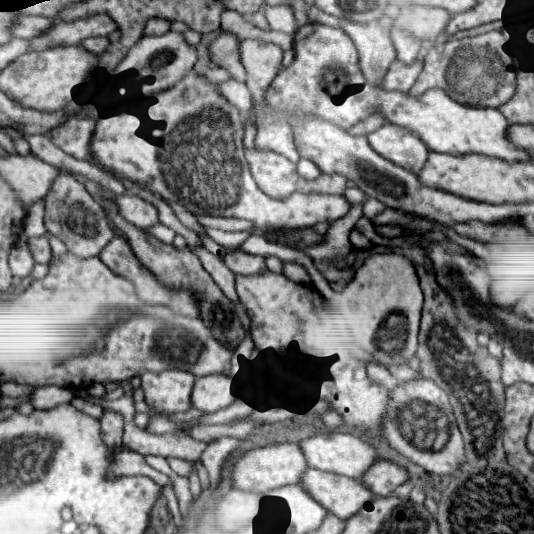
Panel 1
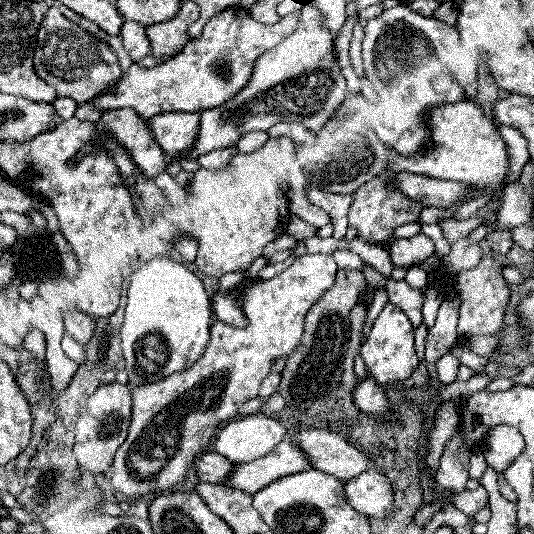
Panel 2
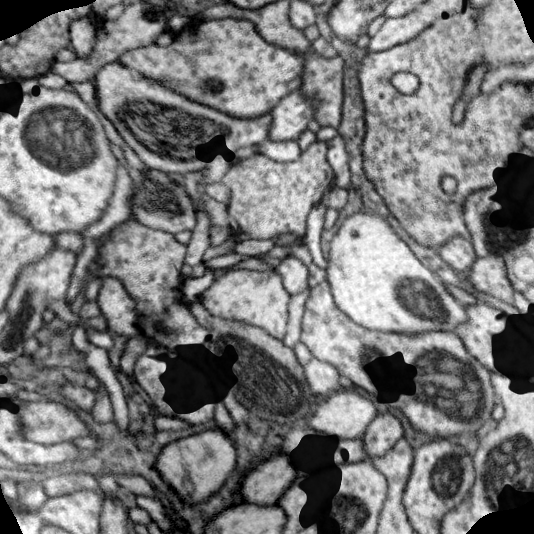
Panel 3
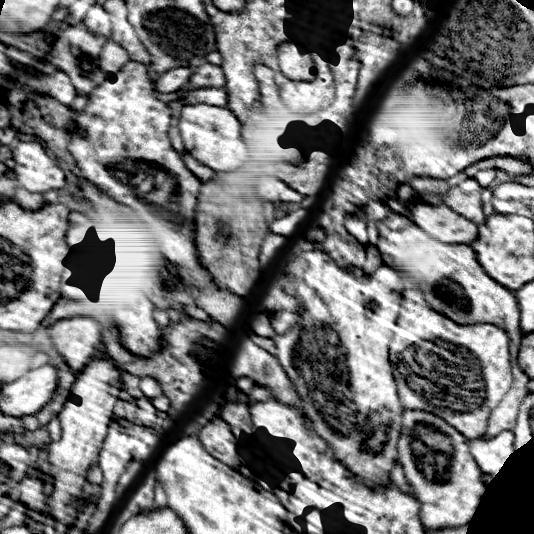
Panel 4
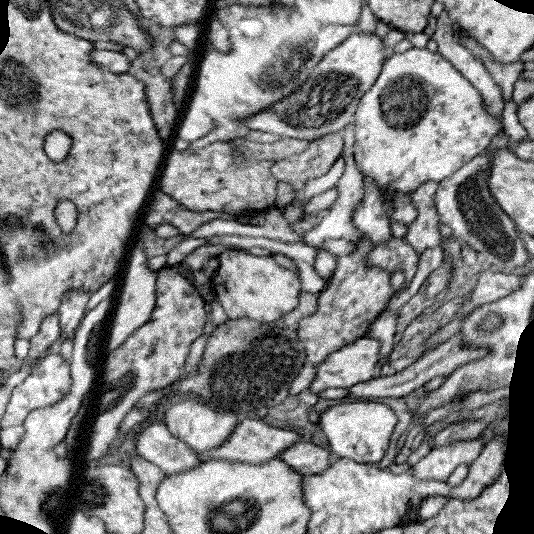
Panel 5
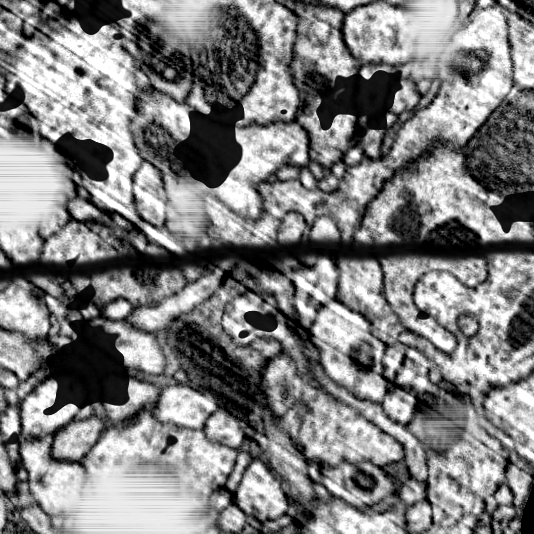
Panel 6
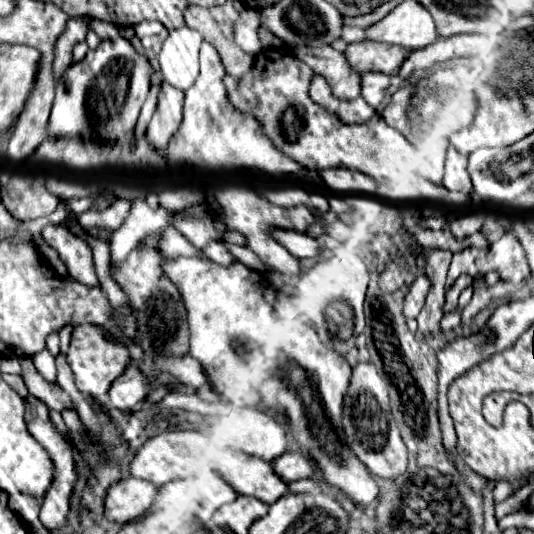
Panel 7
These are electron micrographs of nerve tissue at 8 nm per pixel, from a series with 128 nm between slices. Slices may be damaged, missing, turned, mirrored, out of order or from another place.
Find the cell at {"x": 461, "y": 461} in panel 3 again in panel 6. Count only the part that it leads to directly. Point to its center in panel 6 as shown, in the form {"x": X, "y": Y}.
{"x": 260, "y": 497}

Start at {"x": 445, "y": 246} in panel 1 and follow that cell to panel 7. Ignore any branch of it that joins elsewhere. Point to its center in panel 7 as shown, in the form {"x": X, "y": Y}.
{"x": 506, "y": 325}

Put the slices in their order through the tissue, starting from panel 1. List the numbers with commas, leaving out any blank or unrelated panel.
1, 7, 2, 3, 5, 6, 4

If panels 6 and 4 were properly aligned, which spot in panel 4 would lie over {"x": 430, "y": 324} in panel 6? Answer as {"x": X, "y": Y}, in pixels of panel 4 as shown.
{"x": 270, "y": 81}

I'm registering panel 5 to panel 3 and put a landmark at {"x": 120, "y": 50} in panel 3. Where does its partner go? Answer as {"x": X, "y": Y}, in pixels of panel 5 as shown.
{"x": 323, "y": 26}

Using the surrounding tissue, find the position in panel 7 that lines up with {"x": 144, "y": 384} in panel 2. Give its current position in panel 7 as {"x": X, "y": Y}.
{"x": 346, "y": 369}

